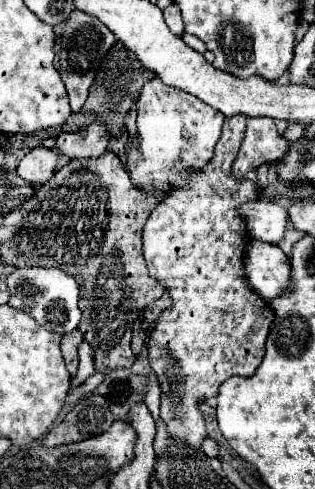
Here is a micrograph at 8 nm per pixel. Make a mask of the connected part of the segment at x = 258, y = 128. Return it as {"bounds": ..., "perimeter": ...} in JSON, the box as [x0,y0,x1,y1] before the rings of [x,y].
{"bounds":[233,118,289,180],"perimeter":[[[249,118],[241,150],[233,162],[233,178],[239,180],[257,166],[279,160],[285,154],[287,144],[289,142],[277,132],[273,118]]]}

